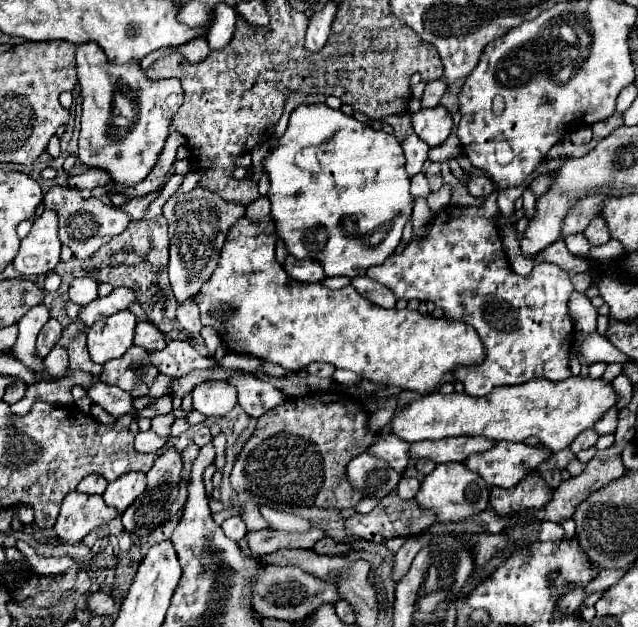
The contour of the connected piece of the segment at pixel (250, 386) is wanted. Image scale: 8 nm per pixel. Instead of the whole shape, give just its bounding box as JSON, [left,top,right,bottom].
[227,374,287,418]

